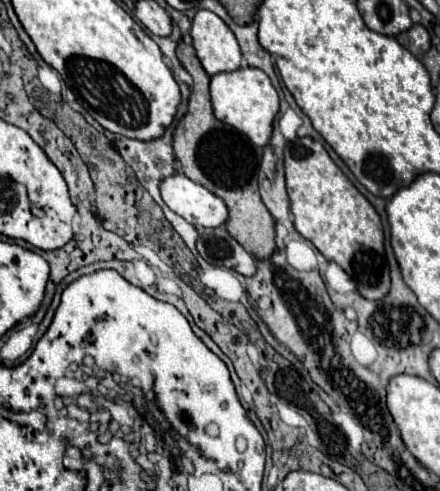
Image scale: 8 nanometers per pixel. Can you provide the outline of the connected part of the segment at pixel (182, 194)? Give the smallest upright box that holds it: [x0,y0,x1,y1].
[161,173,229,227]

